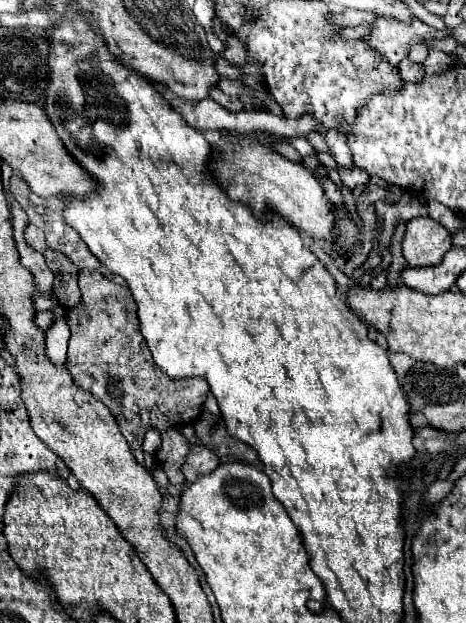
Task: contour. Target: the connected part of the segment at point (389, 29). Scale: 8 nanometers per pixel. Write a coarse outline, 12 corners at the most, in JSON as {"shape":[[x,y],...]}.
{"shape":[[380,19],[364,43],[396,67],[412,45],[444,37],[412,19],[410,25]]}

